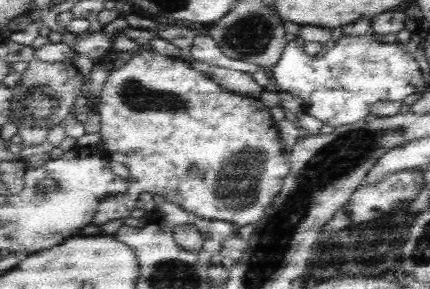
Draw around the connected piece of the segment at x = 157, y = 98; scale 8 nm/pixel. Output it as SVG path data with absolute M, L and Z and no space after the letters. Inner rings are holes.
M144 49L141 53L132 55L124 65L121 65L118 69L113 69L107 75L105 87L103 87L101 93L101 105L97 109L100 119L100 130L98 132L100 139L106 143L105 152L109 159L122 163L129 170L129 176L126 178L127 191L123 195L117 195L115 197L117 201L113 201L113 205L99 205L96 216L93 218L95 225L105 225L109 221L128 217L129 213L135 208L136 201L139 200L141 193L161 195L167 201L181 206L187 213L197 215L197 217L201 217L204 220L227 221L238 226L247 225L247 223L254 224L261 219L265 208L271 203L273 195L279 191L281 183L283 183L283 177L289 172L289 161L288 158L284 159L282 155L283 148L281 146L279 129L273 123L270 108L263 105L257 98L244 97L222 89L209 76L191 69L187 63L178 58L164 57L154 50L145 51ZM194 167L197 169L198 174L196 176L189 176L189 170Z

